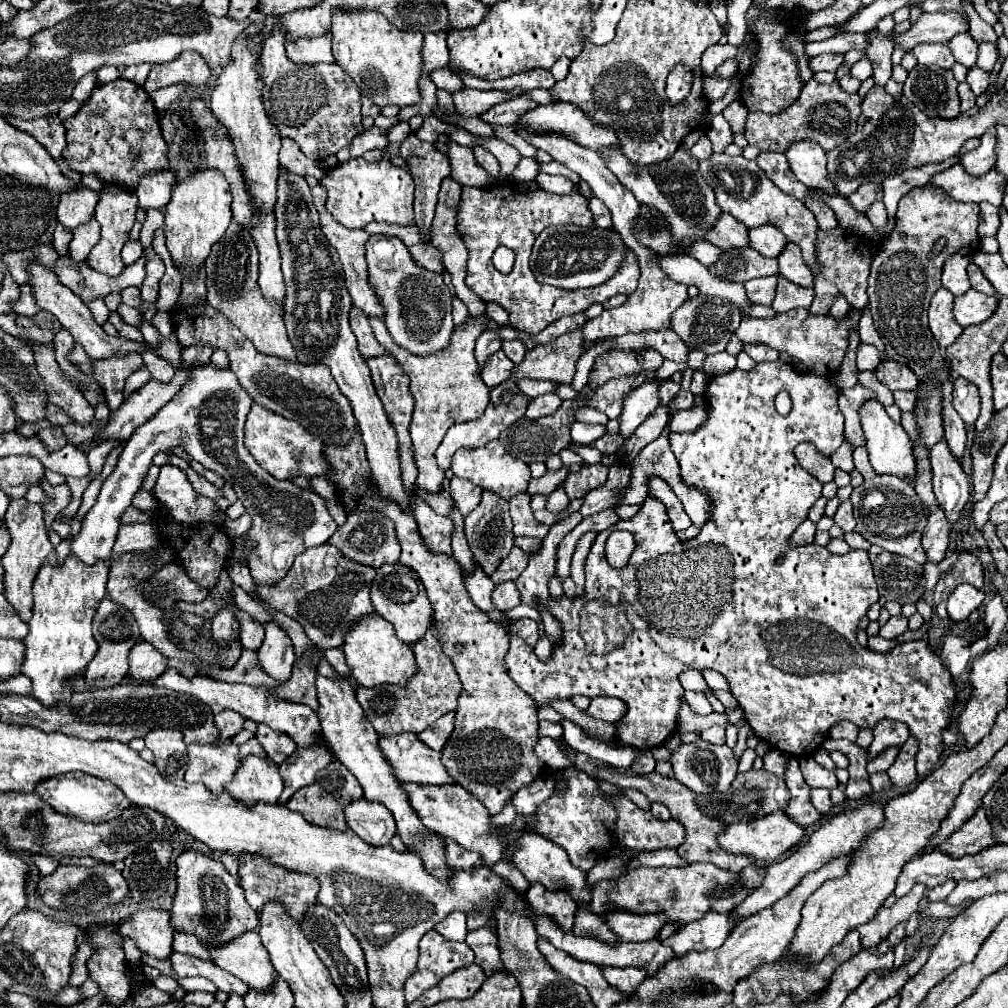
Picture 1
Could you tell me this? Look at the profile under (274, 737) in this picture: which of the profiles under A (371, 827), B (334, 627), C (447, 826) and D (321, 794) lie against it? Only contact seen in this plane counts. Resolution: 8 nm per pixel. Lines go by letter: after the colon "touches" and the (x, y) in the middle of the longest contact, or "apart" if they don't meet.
A: apart
B: apart
C: apart
D: apart

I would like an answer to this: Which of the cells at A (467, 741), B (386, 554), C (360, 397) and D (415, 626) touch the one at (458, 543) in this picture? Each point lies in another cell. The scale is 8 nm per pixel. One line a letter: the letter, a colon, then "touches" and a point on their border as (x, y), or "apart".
A: touches (458, 564)
B: apart
C: touches (452, 534)
D: apart

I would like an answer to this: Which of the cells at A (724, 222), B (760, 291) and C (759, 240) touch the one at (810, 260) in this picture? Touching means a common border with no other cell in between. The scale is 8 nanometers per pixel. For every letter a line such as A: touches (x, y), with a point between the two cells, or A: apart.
A: touches (736, 219)
B: apart
C: touches (772, 226)

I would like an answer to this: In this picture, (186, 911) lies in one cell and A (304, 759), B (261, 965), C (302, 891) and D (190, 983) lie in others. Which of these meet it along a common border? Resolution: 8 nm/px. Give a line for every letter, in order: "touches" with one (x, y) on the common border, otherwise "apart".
A: apart
B: touches (232, 939)
C: touches (246, 899)
D: apart

